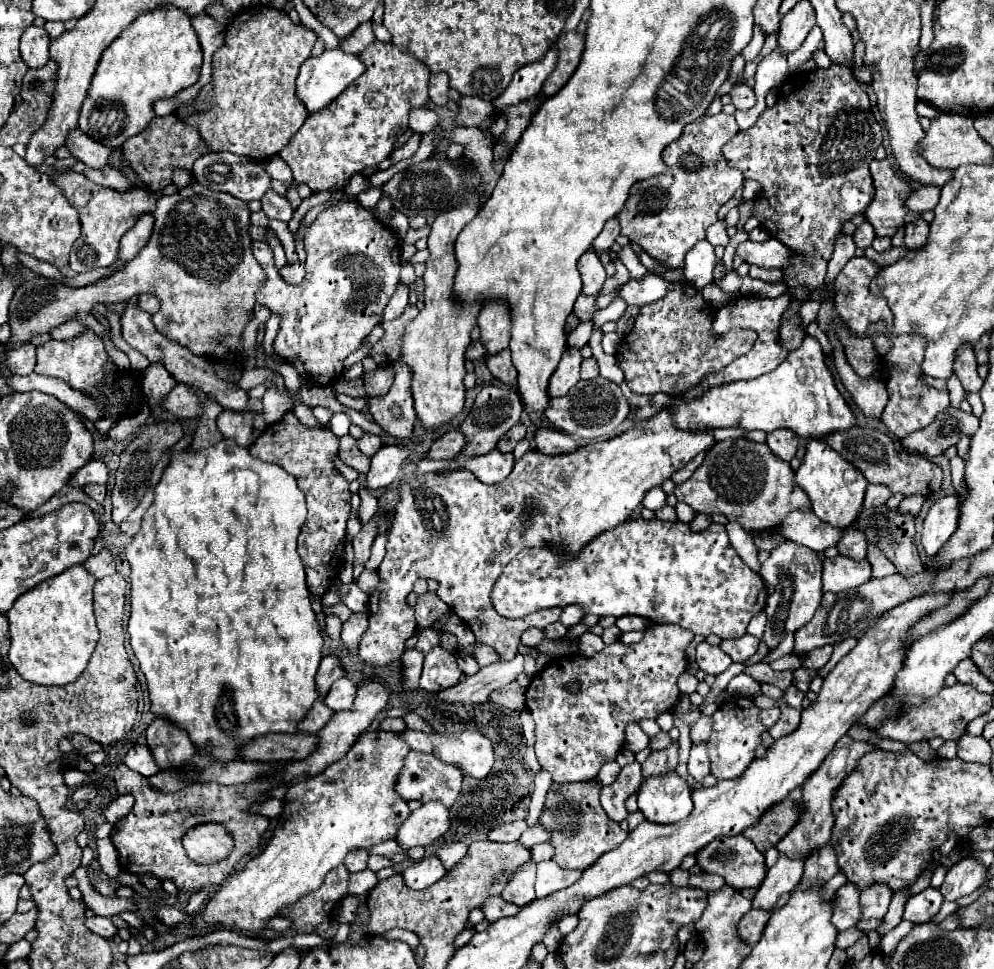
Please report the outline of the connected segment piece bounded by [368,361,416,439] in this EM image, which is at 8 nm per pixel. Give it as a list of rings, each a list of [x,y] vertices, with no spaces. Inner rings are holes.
[[[396,361],[394,365],[396,379],[388,395],[372,397],[368,403],[370,415],[374,421],[392,437],[408,439],[416,423],[416,411],[410,393],[410,371]]]

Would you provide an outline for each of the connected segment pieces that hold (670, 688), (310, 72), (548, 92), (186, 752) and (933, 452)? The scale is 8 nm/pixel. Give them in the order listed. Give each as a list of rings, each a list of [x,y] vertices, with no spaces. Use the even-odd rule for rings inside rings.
[[[650,625],[636,645],[624,645],[620,641],[606,645],[600,653],[592,657],[568,655],[552,659],[540,673],[534,675],[530,687],[526,689],[526,707],[536,721],[536,757],[544,771],[552,775],[552,781],[562,783],[582,783],[592,781],[606,761],[614,761],[624,745],[626,725],[642,719],[656,719],[660,713],[672,711],[680,697],[676,679],[686,671],[684,651],[694,639],[694,633],[676,625]],[[578,679],[580,691],[568,693],[566,683]]]
[[[340,49],[324,51],[320,57],[310,57],[302,67],[296,79],[296,97],[302,101],[310,115],[328,107],[350,83],[354,83],[364,73],[364,63],[356,55],[348,55]]]
[[[578,31],[564,33],[558,39],[558,47],[560,47],[558,65],[552,71],[552,75],[544,81],[544,87],[542,87],[542,93],[546,97],[552,97],[554,93],[558,93],[564,87],[564,83],[572,77],[572,73],[576,71],[582,51],[584,51],[584,35]]]
[[[156,717],[146,729],[146,745],[150,747],[160,771],[178,769],[196,755],[196,747],[188,733],[160,717]]]
[[[948,407],[940,411],[940,415],[928,427],[908,435],[908,439],[902,441],[902,447],[916,451],[920,455],[936,457],[942,455],[948,447],[956,445],[962,435],[972,437],[976,433],[976,427],[978,427],[978,417]]]

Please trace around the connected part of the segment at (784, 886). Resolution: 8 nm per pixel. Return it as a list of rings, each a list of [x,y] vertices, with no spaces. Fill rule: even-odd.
[[[780,855],[778,863],[768,869],[762,887],[762,893],[756,891],[752,897],[752,907],[754,909],[764,909],[764,911],[774,911],[776,901],[782,893],[794,891],[796,883],[800,881],[800,871],[804,871],[804,863],[792,863],[790,859],[784,859]]]

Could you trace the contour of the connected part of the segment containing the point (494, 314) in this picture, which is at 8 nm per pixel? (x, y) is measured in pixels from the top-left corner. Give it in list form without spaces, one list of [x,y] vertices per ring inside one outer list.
[[[494,301],[494,303],[484,305],[478,315],[478,327],[480,327],[480,341],[486,347],[486,355],[500,353],[508,347],[510,315],[508,315],[504,303]]]

